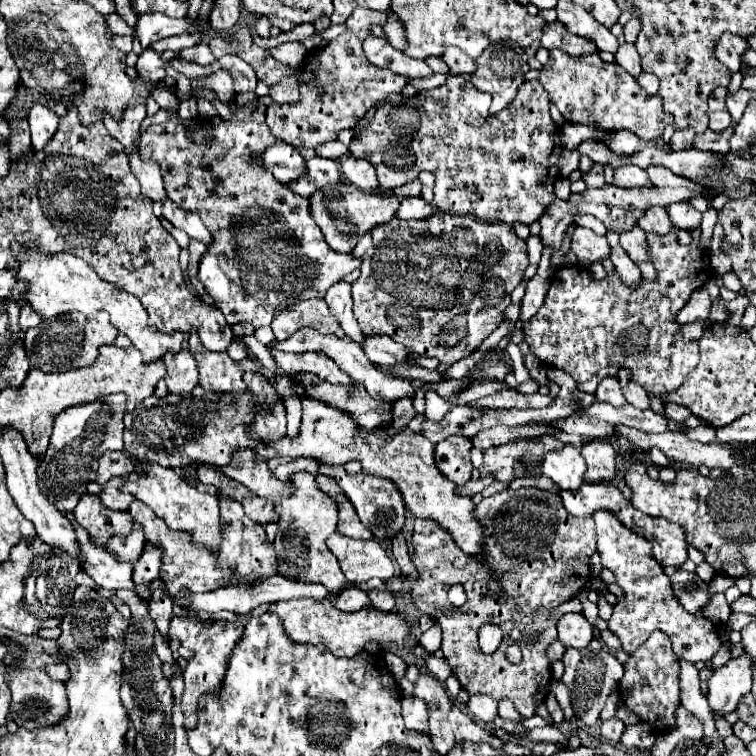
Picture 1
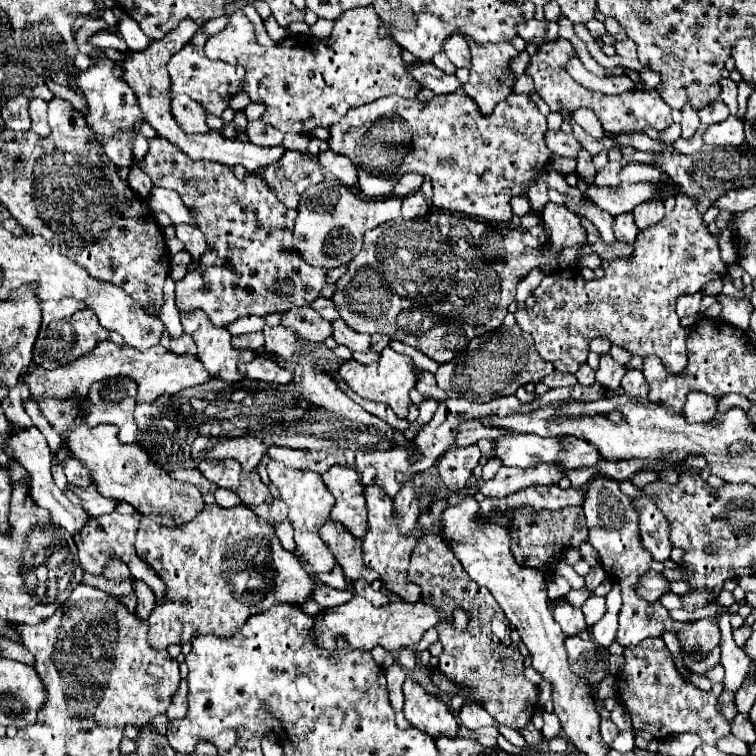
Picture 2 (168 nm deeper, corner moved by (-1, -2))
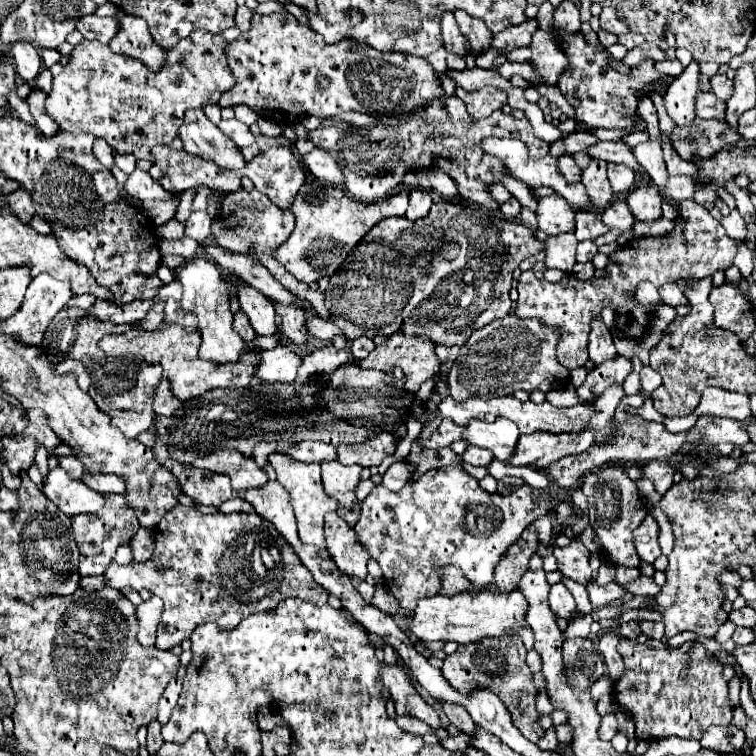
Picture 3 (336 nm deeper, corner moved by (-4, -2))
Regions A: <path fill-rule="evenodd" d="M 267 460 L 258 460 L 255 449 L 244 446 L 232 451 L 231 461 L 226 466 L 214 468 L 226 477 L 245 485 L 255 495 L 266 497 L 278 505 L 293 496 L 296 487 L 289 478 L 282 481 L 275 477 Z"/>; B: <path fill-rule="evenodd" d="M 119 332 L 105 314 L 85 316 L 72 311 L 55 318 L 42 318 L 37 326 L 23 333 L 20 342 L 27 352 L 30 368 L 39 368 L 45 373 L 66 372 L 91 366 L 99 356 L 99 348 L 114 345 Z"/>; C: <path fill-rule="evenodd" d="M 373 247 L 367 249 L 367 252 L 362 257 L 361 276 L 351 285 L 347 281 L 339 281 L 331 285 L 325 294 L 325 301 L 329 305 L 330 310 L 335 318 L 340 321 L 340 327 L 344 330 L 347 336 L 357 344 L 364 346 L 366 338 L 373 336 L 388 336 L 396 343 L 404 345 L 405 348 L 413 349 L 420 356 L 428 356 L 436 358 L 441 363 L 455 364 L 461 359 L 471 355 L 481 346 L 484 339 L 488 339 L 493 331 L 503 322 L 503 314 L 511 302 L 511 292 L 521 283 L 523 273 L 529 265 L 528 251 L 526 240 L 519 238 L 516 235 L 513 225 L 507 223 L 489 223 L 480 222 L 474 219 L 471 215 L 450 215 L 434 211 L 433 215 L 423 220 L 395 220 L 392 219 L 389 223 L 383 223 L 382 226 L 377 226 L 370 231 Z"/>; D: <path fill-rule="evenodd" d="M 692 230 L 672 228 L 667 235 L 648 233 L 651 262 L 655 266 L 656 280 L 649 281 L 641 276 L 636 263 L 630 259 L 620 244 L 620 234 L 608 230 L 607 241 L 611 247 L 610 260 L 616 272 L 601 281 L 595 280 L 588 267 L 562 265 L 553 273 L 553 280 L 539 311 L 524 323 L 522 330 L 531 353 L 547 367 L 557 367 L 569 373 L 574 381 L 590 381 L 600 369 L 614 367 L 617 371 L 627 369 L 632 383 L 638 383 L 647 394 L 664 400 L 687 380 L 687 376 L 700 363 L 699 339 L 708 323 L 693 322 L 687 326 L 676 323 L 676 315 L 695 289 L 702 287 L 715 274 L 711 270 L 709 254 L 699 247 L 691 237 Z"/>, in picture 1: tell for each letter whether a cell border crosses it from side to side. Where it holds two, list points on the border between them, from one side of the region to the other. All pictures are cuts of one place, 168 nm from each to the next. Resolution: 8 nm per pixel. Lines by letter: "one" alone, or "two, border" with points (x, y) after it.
A: one
B: one
C: two, border (352, 285), (351, 312), (365, 338)
D: two, border (616, 272), (615, 275), (625, 285), (633, 288), (643, 278)

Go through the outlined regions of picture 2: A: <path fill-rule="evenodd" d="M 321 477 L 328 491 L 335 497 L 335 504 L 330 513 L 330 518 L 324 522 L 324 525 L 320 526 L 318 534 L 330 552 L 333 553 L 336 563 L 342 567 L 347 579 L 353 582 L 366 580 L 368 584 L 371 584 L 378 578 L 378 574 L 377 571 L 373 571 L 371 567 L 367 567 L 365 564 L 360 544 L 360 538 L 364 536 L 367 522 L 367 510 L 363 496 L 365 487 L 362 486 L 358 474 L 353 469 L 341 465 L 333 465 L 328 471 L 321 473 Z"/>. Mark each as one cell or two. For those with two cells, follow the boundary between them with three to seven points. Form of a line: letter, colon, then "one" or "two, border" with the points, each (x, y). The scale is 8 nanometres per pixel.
A: two, border (330, 518), (338, 520), (359, 539)

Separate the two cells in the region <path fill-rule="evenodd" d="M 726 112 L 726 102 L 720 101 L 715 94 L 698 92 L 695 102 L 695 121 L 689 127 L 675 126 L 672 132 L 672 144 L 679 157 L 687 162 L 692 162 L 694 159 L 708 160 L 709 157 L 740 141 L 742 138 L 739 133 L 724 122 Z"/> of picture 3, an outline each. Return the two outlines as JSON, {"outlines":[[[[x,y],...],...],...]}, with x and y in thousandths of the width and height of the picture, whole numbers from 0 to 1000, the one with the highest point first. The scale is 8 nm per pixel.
{"outlines":[[[[923,122],[921,126],[919,152],[925,157],[958,160],[960,148],[960,135],[952,134],[942,122]]],[[[925,155],[911,168],[892,168],[889,190],[898,208],[909,214],[937,212],[981,183],[962,161]]]]}

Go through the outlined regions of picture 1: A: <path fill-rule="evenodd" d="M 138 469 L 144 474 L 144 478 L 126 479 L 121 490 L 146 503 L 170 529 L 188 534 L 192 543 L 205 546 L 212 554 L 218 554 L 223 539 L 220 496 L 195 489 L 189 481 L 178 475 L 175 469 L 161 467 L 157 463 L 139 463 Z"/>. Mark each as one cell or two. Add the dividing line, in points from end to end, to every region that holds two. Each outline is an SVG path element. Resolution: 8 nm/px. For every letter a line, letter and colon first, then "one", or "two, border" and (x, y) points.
A: one

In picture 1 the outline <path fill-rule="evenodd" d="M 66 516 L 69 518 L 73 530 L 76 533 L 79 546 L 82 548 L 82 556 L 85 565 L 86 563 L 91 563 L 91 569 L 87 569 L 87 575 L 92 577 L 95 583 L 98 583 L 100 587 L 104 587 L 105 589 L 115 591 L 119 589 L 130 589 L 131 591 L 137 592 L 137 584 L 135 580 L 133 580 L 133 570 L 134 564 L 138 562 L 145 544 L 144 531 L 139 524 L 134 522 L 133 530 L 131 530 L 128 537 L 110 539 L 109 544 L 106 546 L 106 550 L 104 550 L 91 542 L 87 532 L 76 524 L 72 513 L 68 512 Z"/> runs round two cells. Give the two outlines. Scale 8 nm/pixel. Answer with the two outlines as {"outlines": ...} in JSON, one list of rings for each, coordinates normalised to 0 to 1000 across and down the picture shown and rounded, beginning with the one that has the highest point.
{"outlines":[[[[87,679],[97,701],[101,705],[104,722],[108,725],[111,745],[120,745],[120,753],[115,753],[115,761],[122,763],[132,776],[144,780],[172,779],[181,783],[181,772],[176,767],[177,746],[155,742],[148,733],[120,717],[114,702],[101,693],[98,681]]],[[[177,690],[176,701],[169,710],[148,712],[140,722],[144,733],[155,742],[179,746],[189,729],[192,720],[190,702],[181,690]]]]}

